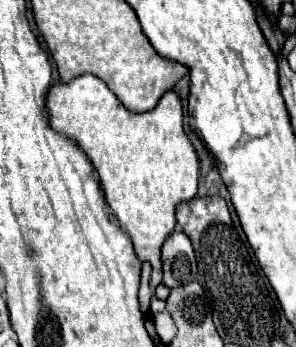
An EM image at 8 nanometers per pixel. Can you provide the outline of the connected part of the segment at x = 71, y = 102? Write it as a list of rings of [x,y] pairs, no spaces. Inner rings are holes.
[[[82,74],[70,82],[60,82],[50,88],[48,92],[48,112],[50,112],[50,124],[56,132],[62,132],[66,136],[72,136],[80,148],[86,152],[90,162],[94,164],[108,206],[112,208],[114,216],[118,218],[120,226],[130,236],[134,250],[140,260],[150,262],[152,274],[150,274],[150,288],[154,290],[162,282],[162,262],[160,262],[160,248],[166,242],[166,238],[174,232],[176,218],[174,208],[178,202],[190,200],[196,196],[198,190],[198,174],[200,174],[200,160],[198,154],[184,134],[182,126],[182,102],[176,90],[168,90],[156,108],[136,114],[124,108],[124,104],[116,98],[116,94],[94,74]]]

